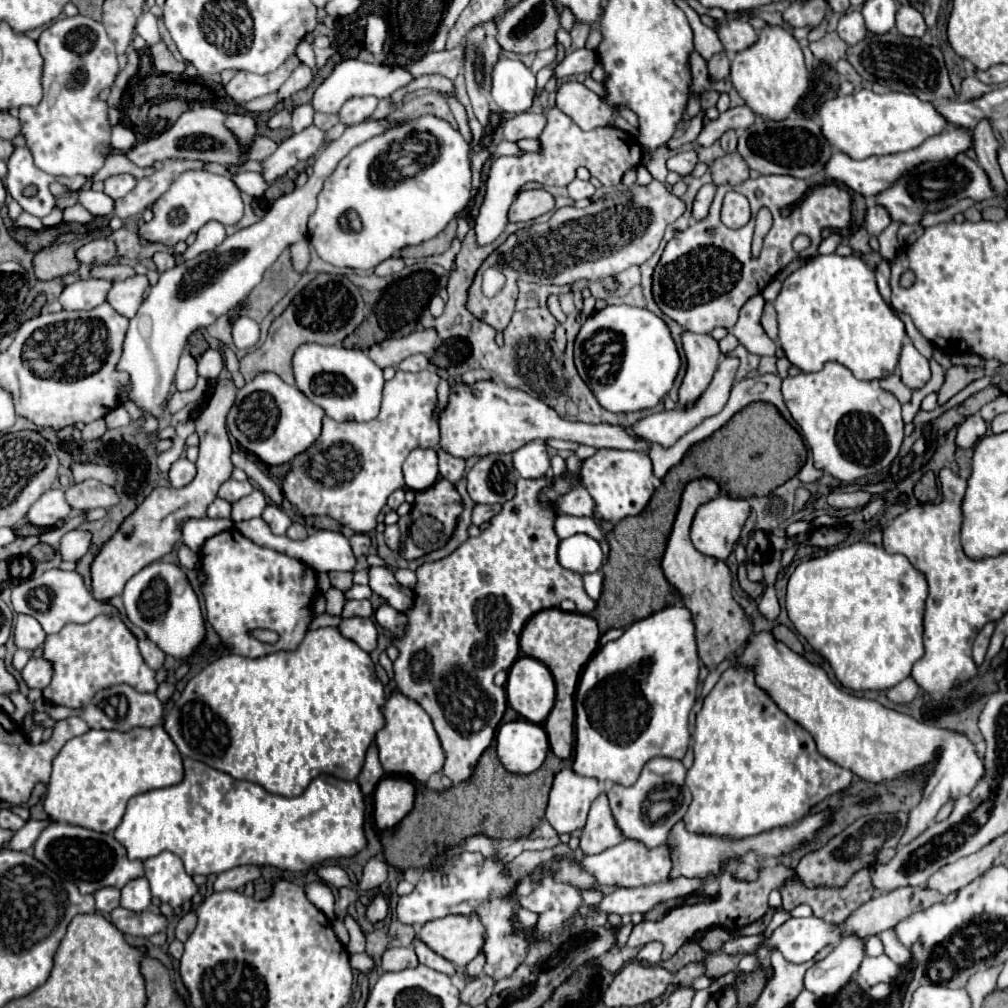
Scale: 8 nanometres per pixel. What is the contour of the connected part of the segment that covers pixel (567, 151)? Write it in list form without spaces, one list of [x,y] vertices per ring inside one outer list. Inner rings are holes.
[[[551,108],[547,112],[547,126],[541,132],[539,152],[523,152],[521,156],[501,156],[491,164],[489,180],[487,180],[487,194],[477,214],[477,240],[479,244],[493,242],[507,224],[507,210],[515,200],[519,188],[527,182],[539,182],[543,186],[567,186],[579,166],[585,166],[603,186],[617,186],[627,170],[637,168],[641,164],[643,152],[641,144],[635,136],[615,128],[595,128],[583,132],[569,116],[565,116],[559,108]]]

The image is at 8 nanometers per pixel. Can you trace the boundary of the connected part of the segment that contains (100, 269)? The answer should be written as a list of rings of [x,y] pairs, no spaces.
[[[105,264],[105,266],[93,266],[93,278],[105,278],[105,280],[127,280],[133,278],[137,272],[131,266],[125,264]]]

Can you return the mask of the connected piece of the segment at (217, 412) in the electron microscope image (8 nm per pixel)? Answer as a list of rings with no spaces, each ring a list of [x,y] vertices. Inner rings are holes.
[[[231,380],[217,382],[205,410],[195,420],[197,434],[201,438],[199,444],[199,460],[197,460],[197,476],[185,488],[155,488],[145,502],[119,526],[117,534],[99,550],[93,560],[91,576],[93,576],[93,596],[99,600],[109,600],[123,592],[127,580],[131,580],[141,568],[151,562],[161,560],[175,548],[175,542],[181,540],[181,526],[191,518],[205,518],[209,504],[217,498],[219,486],[231,478],[231,442],[225,426],[225,418],[235,400],[235,386]]]

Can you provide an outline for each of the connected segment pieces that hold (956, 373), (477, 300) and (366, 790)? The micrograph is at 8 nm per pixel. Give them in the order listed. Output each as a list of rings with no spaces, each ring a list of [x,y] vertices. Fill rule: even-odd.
[[[951,366],[945,372],[945,382],[937,394],[937,404],[945,404],[949,398],[953,398],[957,392],[961,392],[967,384],[983,376],[983,366],[977,368],[965,368],[965,366]]]
[[[653,180],[647,186],[635,184],[625,192],[607,194],[587,208],[565,206],[555,210],[549,222],[533,224],[525,230],[517,230],[511,234],[479,268],[473,286],[469,288],[467,308],[473,316],[485,320],[497,330],[503,330],[511,314],[515,312],[517,302],[517,280],[537,282],[537,284],[557,284],[571,286],[579,280],[601,280],[605,290],[613,292],[619,288],[619,282],[613,278],[615,274],[627,270],[633,264],[647,262],[653,252],[659,248],[665,228],[675,222],[685,212],[685,202],[671,194],[665,184]],[[495,266],[505,274],[503,290],[487,298],[481,292],[481,276],[487,268]]]
[[[373,744],[369,750],[367,750],[367,758],[365,758],[365,766],[357,778],[357,784],[361,786],[361,792],[365,796],[373,794],[375,786],[379,784],[379,780],[385,776],[381,764],[379,764],[379,756],[377,756],[377,746]]]

